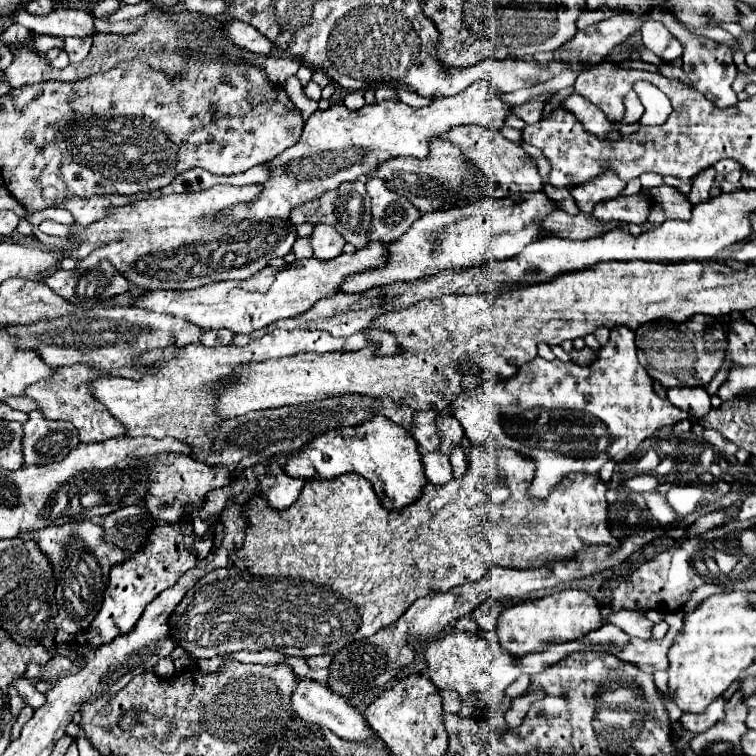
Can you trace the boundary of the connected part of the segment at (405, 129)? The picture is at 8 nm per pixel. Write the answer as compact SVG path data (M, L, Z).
M476 81L462 93L454 97L438 97L428 107L420 109L400 101L364 105L356 111L350 111L346 105L330 105L326 111L318 109L306 121L300 141L266 163L270 177L262 183L260 197L256 197L252 205L234 205L232 209L212 217L222 221L286 221L296 205L318 199L322 193L336 189L344 181L366 177L378 167L378 163L390 157L426 157L430 139L456 125L478 123L500 129L510 107L502 101L490 99L488 93L490 85L486 81Z

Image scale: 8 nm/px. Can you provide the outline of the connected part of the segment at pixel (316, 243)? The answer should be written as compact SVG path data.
M318 223L314 227L314 233L310 235L310 245L314 249L314 257L318 259L334 259L336 255L342 253L344 239L340 233L336 233L334 227Z

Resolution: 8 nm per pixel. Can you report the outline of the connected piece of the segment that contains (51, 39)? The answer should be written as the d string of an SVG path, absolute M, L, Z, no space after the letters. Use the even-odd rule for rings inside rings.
M34 35L34 46L41 53L48 51L53 47L64 48L64 39L50 35Z

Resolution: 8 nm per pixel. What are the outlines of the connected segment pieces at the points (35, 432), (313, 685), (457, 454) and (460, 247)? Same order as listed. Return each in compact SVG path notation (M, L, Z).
M30 411L24 427L24 467L48 465L62 461L72 449L78 447L78 433L66 421L48 421L42 413Z
M298 679L290 703L292 703L292 709L294 709L294 713L298 717L304 717L304 721L312 721L312 723L318 723L318 725L328 727L332 733L336 733L344 741L372 743L376 739L376 735L372 733L372 729L368 729L362 713L354 705L350 705L346 699L342 699L340 695L328 691L320 681Z
M454 447L454 451L450 453L450 461L452 461L452 467L454 467L454 477L462 477L464 471L468 469L468 461L466 461L462 447Z
M532 193L520 201L484 199L468 207L424 213L412 225L412 229L408 229L408 233L404 233L400 239L388 245L390 261L388 265L384 265L384 269L370 269L368 273L356 273L356 277L348 277L348 281L340 285L340 291L360 295L374 287L392 285L398 281L424 279L444 269L480 265L490 257L500 261L514 257L532 241L544 237L536 227L536 217L548 215L550 211L554 211L554 203L548 201L544 193Z

